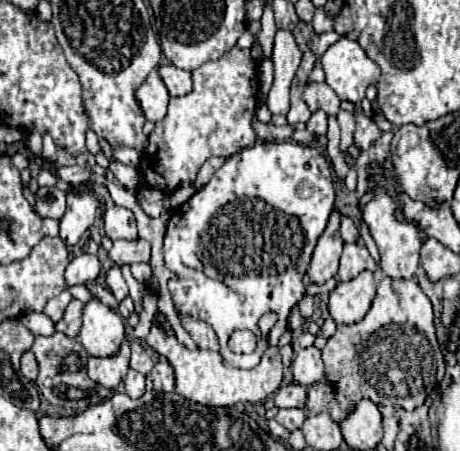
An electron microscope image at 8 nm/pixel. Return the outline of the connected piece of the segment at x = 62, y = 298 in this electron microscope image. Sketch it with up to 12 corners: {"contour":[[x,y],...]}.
{"contour":[[68,290],[48,300],[44,314],[54,322],[62,318],[72,300]]}

